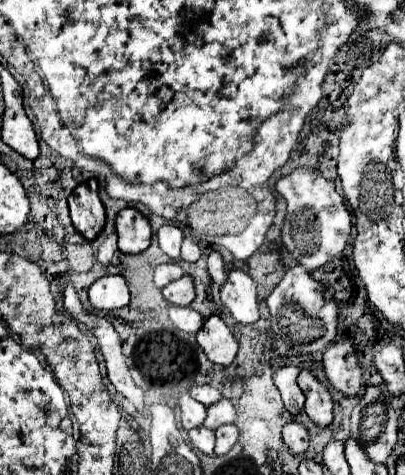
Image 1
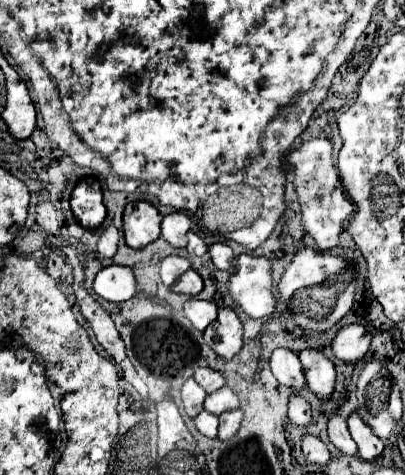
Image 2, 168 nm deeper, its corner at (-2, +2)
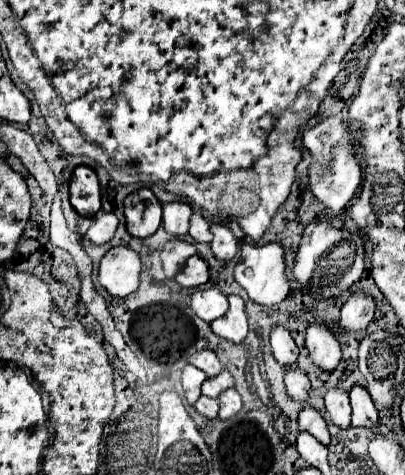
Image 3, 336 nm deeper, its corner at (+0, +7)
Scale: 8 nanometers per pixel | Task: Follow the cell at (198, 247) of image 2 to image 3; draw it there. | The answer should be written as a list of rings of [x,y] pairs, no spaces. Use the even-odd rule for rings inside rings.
[[[195,212],[191,216],[191,228],[189,228],[189,236],[195,240],[195,242],[209,242],[213,236],[209,232],[209,222],[199,214]]]

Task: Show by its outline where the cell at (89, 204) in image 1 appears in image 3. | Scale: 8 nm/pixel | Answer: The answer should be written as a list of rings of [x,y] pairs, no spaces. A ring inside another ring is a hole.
[[[77,166],[69,184],[71,204],[73,208],[85,216],[93,218],[101,210],[101,190],[99,180],[93,168],[89,166]]]

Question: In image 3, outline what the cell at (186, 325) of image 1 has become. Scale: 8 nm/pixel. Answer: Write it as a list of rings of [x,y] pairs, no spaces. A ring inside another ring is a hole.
[[[209,288],[209,290],[197,290],[191,294],[191,308],[193,312],[197,312],[201,320],[213,322],[225,316],[229,302],[227,302],[227,296],[219,288]]]

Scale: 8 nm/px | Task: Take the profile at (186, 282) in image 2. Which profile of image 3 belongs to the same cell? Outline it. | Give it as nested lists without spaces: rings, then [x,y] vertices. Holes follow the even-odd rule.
[[[195,254],[195,256],[191,256],[191,258],[187,260],[185,268],[183,268],[181,272],[177,272],[175,280],[177,280],[179,286],[183,286],[183,288],[201,286],[201,284],[205,284],[205,282],[209,280],[209,266],[207,266],[207,262],[205,262],[199,254]]]

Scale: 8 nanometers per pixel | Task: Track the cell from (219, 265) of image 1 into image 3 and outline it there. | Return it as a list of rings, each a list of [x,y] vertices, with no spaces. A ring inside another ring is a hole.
[[[211,224],[211,232],[213,232],[211,250],[213,250],[215,258],[231,260],[237,254],[237,248],[239,248],[239,242],[233,236],[231,228],[227,224]]]

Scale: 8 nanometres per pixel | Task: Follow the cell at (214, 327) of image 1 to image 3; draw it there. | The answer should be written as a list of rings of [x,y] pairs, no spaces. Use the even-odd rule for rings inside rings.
[[[229,296],[229,310],[225,316],[211,322],[211,328],[217,336],[231,340],[235,344],[241,344],[247,336],[247,314],[245,314],[245,302],[241,296]]]

